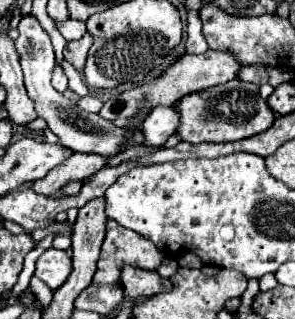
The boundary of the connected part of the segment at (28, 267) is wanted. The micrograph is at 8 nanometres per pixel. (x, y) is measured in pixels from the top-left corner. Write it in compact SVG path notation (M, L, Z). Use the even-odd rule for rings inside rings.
M54 235L47 236L25 256L23 262L23 269L19 274L17 281L17 283L19 283L19 279L21 279L21 281L25 283L25 289L27 289L27 287L29 286L30 279L34 274L37 259L40 255L42 255L45 250L52 246L52 241L54 237Z

